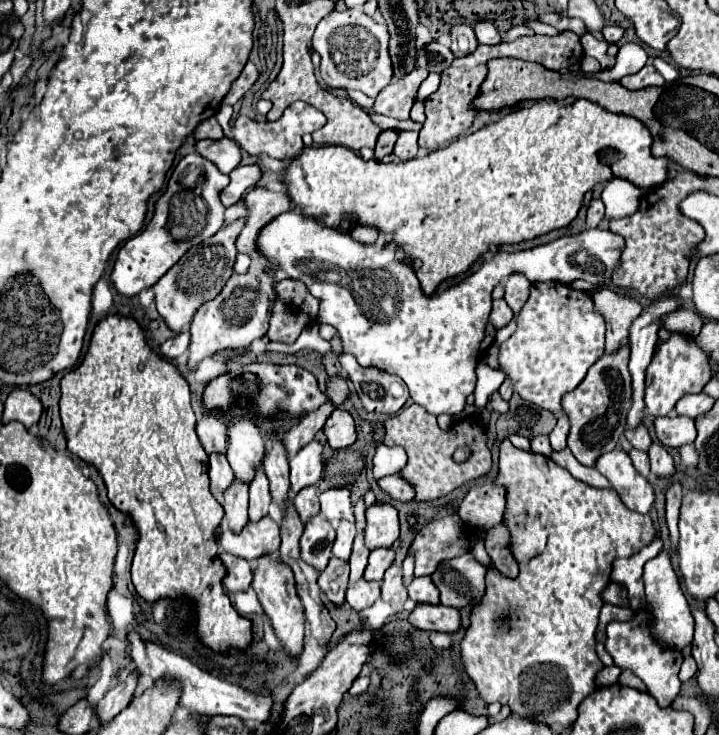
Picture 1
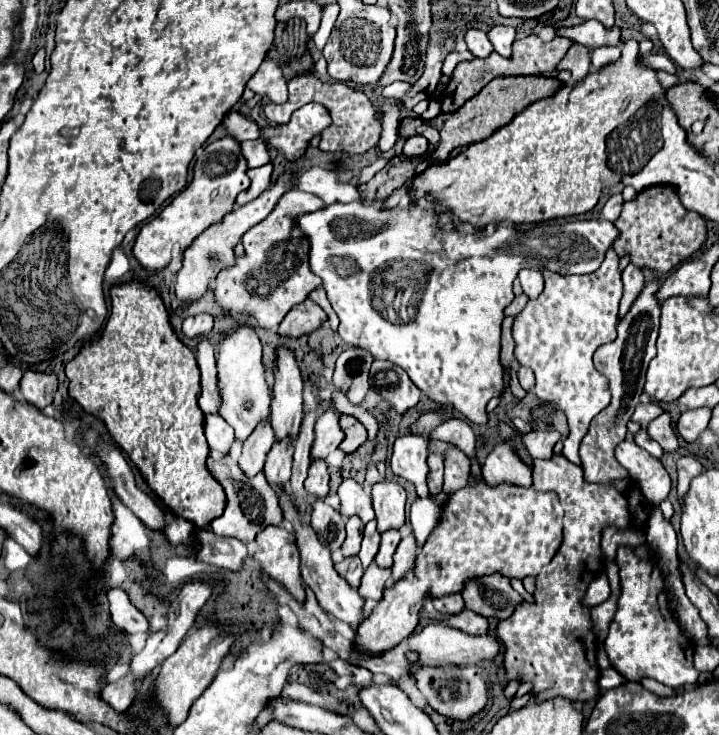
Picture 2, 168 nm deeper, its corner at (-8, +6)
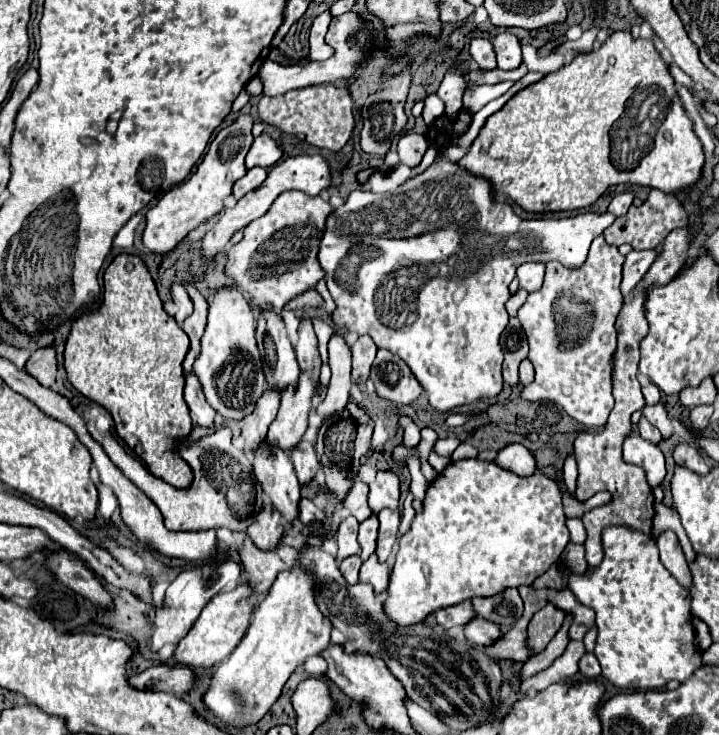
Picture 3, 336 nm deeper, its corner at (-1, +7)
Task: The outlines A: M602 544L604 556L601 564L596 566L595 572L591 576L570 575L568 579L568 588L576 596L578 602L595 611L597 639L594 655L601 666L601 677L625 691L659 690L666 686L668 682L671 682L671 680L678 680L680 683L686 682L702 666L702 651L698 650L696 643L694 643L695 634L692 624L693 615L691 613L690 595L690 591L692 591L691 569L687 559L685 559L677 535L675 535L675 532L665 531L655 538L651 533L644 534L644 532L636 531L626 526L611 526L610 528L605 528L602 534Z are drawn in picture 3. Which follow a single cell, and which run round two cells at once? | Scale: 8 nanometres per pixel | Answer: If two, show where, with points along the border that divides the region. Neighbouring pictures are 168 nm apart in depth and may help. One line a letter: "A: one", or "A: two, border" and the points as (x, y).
A: two, border (656, 538), (655, 544), (660, 563), (689, 592)

